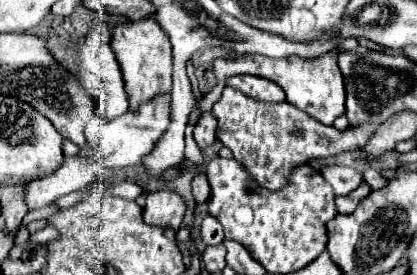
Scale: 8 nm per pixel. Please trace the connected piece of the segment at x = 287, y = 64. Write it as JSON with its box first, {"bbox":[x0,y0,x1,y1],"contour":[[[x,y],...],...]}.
{"bbox":[199,49,345,125],"contour":[[[333,49],[323,57],[315,57],[315,59],[307,59],[307,57],[283,57],[283,59],[271,59],[271,57],[263,57],[263,55],[241,55],[241,57],[227,57],[227,59],[215,59],[213,61],[213,73],[217,77],[217,85],[205,95],[205,101],[199,103],[201,113],[211,109],[213,103],[221,97],[225,81],[233,75],[241,75],[241,73],[251,73],[257,77],[267,77],[269,81],[275,81],[287,95],[287,101],[295,107],[299,107],[301,111],[305,111],[307,115],[311,115],[313,119],[325,123],[325,125],[333,125],[333,121],[345,113],[345,83],[343,83],[343,75],[337,67],[337,55],[339,51]]]}

